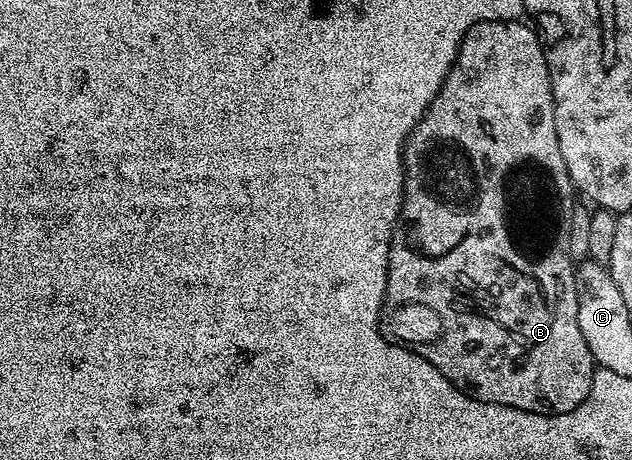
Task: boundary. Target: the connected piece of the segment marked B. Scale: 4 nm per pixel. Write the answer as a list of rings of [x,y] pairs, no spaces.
[[[484,21],[468,29],[444,85],[406,138],[406,145],[402,148],[402,164],[406,166],[402,213],[398,226],[394,228],[394,236],[390,239],[388,281],[378,318],[378,327],[384,338],[401,343],[424,357],[424,361],[436,365],[449,383],[474,399],[541,415],[559,415],[576,409],[576,405],[588,397],[596,370],[588,341],[584,341],[584,333],[580,333],[576,263],[570,260],[570,222],[574,219],[576,188],[570,182],[570,174],[560,153],[560,141],[556,137],[554,98],[550,70],[546,64],[546,48],[529,22]]]

